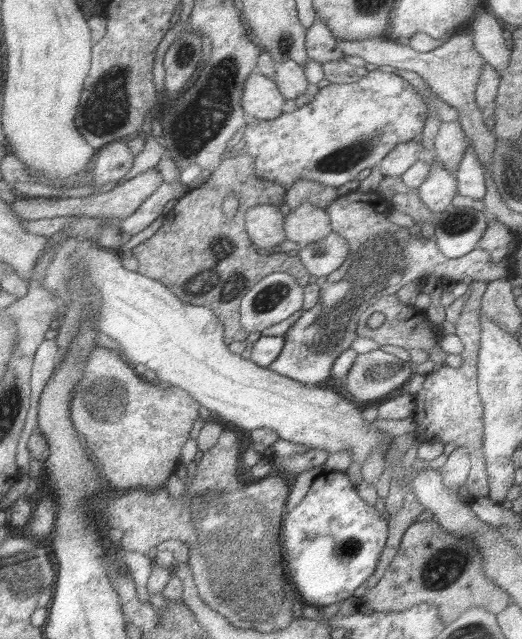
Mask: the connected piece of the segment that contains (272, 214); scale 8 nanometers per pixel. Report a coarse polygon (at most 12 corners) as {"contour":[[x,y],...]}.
{"contour":[[254,205],[244,229],[258,249],[270,251],[286,239],[276,205]]}

